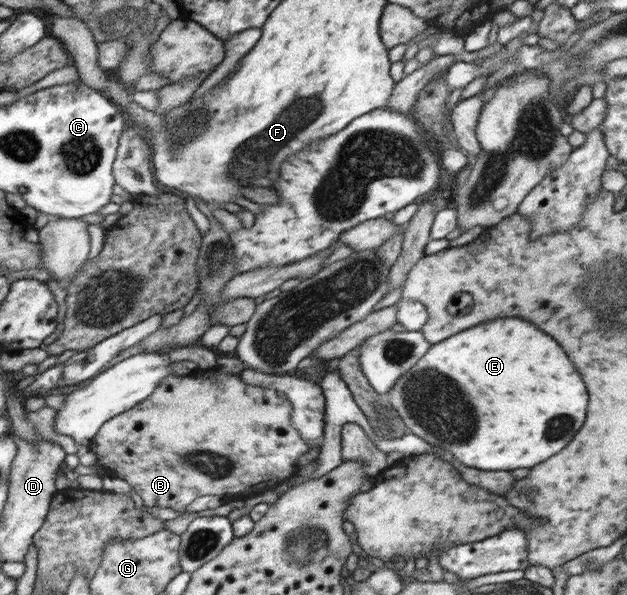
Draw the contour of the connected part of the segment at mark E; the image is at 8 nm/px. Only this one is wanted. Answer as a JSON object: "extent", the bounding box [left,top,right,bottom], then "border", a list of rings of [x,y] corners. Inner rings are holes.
{"extent":[384,318,588,471],"border":[[[494,318],[494,320],[488,320],[488,322],[480,322],[480,326],[472,326],[468,330],[456,332],[452,338],[444,338],[444,342],[431,345],[431,348],[424,353],[424,356],[420,357],[416,365],[412,366],[392,386],[390,393],[384,397],[384,400],[401,418],[409,433],[428,443],[433,451],[444,456],[452,454],[458,462],[473,469],[511,471],[516,468],[530,468],[530,466],[554,456],[560,448],[564,448],[564,444],[568,444],[568,440],[574,436],[574,432],[584,422],[584,410],[586,410],[586,404],[588,404],[588,394],[586,394],[586,388],[584,388],[580,374],[576,372],[576,368],[572,366],[568,356],[562,352],[562,348],[550,336],[546,336],[534,324],[520,320],[520,318]]]}

